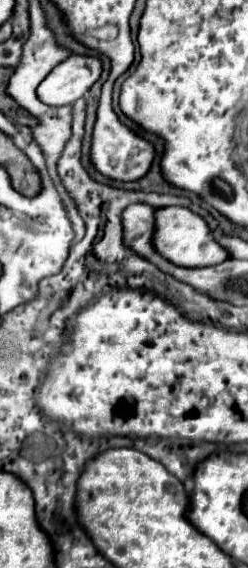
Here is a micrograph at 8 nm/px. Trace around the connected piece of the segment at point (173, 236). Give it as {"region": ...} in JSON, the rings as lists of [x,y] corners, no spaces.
{"region":[[[163,207],[155,213],[155,223],[157,223],[155,241],[153,241],[155,249],[175,265],[209,267],[229,259],[229,251],[215,241],[209,223],[201,215],[193,213],[189,207]]]}

